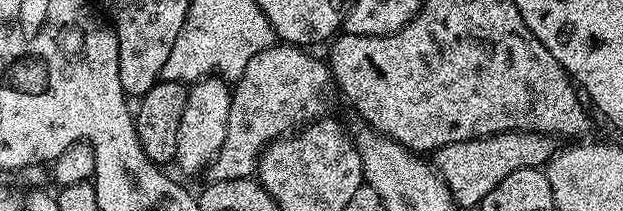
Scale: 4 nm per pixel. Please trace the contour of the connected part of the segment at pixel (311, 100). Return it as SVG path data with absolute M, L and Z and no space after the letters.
M274 45L255 54L242 78L232 88L231 117L227 137L207 168L212 182L250 178L256 172L262 151L273 142L322 118L325 90L331 87L331 72L324 58L316 59L296 45Z

